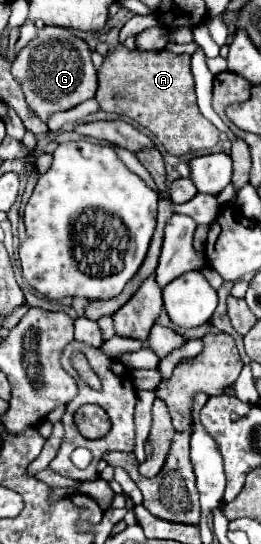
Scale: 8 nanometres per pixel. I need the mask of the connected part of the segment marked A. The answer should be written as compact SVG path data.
M119 44L103 60L95 98L101 110L127 116L149 128L171 156L209 150L219 142L219 130L197 108L189 54L171 54L167 50L127 50Z

